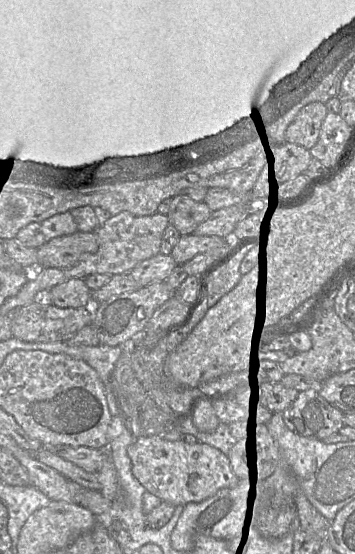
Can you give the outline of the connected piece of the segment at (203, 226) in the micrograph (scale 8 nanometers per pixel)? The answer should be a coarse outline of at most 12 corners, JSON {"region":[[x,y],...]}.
{"region":[[186,193],[163,201],[169,219],[160,254],[181,236],[209,236],[230,210],[210,211]]}

